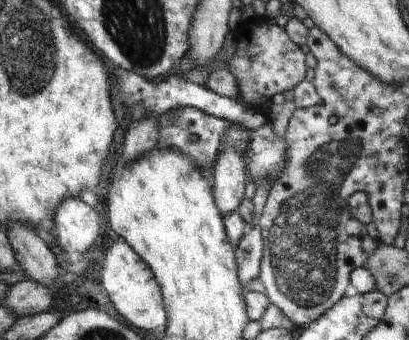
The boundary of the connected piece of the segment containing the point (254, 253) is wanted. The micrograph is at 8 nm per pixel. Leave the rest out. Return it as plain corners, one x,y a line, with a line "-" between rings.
252,225
250,233
244,235
235,249
239,265
238,273
244,287
244,293
247,291
245,285
258,277
262,246
260,228
257,225

